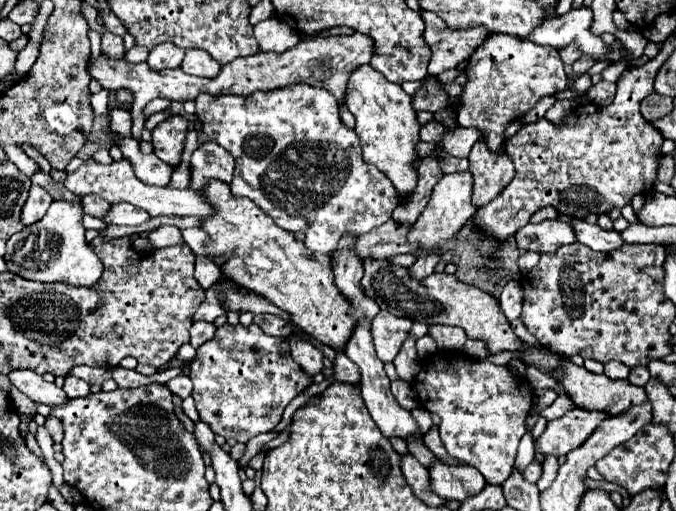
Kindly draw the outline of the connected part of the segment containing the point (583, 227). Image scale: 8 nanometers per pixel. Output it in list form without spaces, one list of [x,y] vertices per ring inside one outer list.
[[[573,218],[571,226],[575,230],[577,242],[589,246],[591,250],[607,252],[607,250],[615,250],[615,248],[619,248],[623,244],[619,232],[615,232],[615,230],[607,232],[607,230],[599,228],[597,224],[589,224],[589,222],[579,220],[579,218]]]

